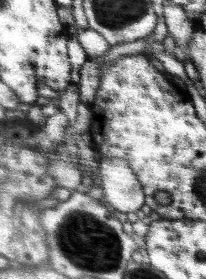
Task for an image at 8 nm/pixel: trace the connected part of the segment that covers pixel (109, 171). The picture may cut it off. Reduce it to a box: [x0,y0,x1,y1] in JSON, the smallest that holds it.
[98,157,146,212]

